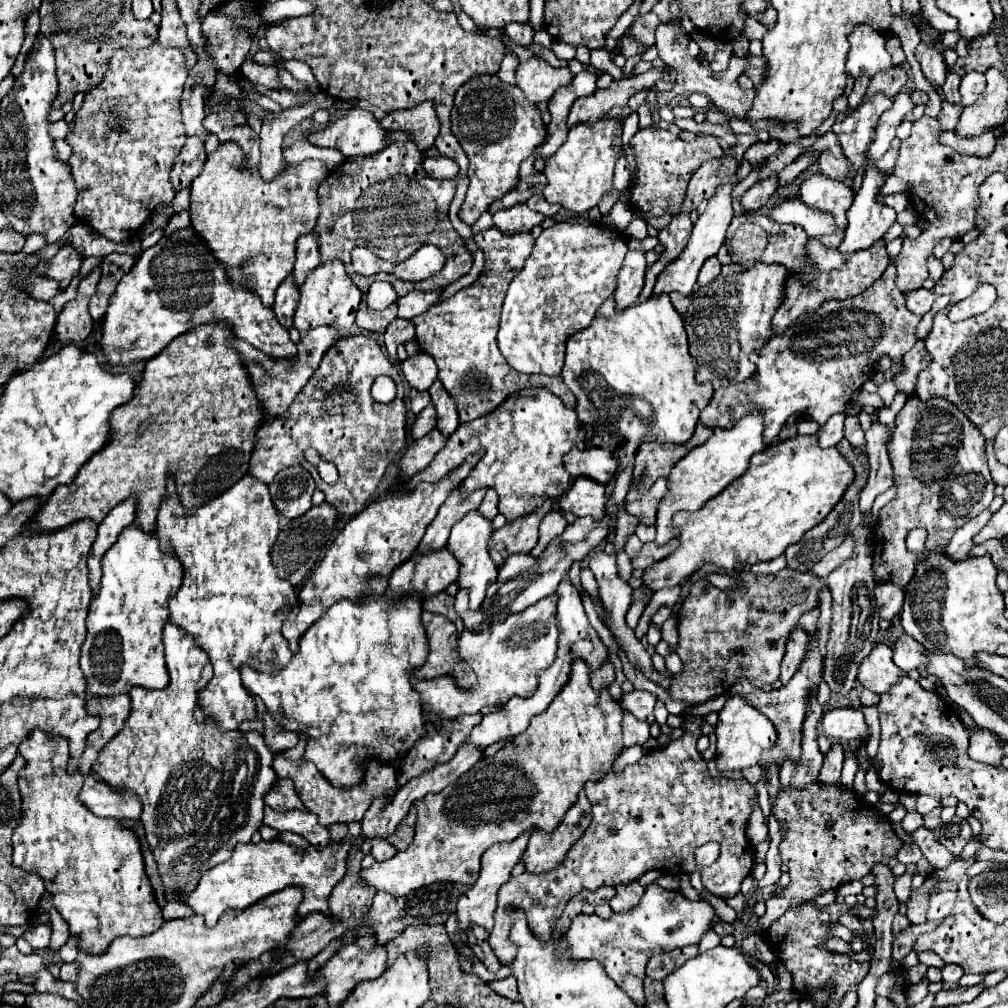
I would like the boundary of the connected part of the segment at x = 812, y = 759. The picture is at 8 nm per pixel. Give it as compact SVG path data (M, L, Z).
M811 700L811 708L807 708L807 720L803 726L803 750L799 764L783 764L781 768L781 788L805 788L807 784L819 782L819 770L823 764L823 754L817 746L817 722L823 714L823 706L817 700Z

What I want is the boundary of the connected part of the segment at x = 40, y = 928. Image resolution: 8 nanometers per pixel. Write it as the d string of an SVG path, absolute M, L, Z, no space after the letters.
M37 924L33 928L29 928L23 938L33 946L33 950L43 950L49 946L49 938L51 938L51 926L45 924Z

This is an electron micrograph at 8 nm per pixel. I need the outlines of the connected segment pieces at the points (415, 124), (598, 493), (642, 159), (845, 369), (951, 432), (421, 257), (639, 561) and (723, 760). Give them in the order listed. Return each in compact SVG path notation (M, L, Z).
M431 100L421 102L413 108L403 108L403 110L393 110L381 120L383 128L391 130L411 130L415 132L415 144L423 152L425 148L433 146L435 138L439 136L441 122L435 112L435 104Z
M579 476L559 498L559 508L575 516L591 516L599 520L605 516L605 486Z
M645 128L631 138L631 146L637 152L637 174L635 184L629 186L629 202L639 210L653 212L655 216L679 214L687 194L687 182L691 172L707 158L717 158L723 154L719 144L701 146L699 142L685 142L669 130Z
M889 264L883 278L871 284L863 294L855 298L845 298L845 300L831 300L823 304L823 308L807 316L803 324L797 324L795 328L789 328L789 332L769 338L769 342L761 350L755 350L751 354L751 360L757 364L755 374L737 386L715 390L711 402L701 410L699 420L711 428L715 426L729 428L741 416L745 416L751 408L763 408L765 410L763 436L767 444L771 444L777 438L785 420L791 414L808 414L819 426L823 426L833 414L845 410L845 404L851 402L853 394L873 376L873 366L877 364L881 356L899 360L907 350L915 346L917 342L915 330L917 330L919 320L921 318L907 308L905 292L901 292L895 284L895 266Z
M915 394L907 398L897 414L889 458L895 472L897 496L885 504L879 514L877 528L885 528L885 540L875 542L873 572L875 582L891 580L905 588L915 572L915 562L923 558L907 550L907 532L919 526L925 528L929 532L929 550L939 552L957 528L983 508L989 508L995 498L995 482L987 468L985 438L975 424L945 398L931 398L929 402Z
M425 244L407 260L403 260L399 264L387 264L389 270L385 270L385 272L397 274L399 280L405 280L405 282L421 282L421 280L437 274L445 262L446 257L439 248Z
M673 538L673 540L669 540L667 544L663 544L663 546L659 546L659 544L655 544L655 542L645 542L643 546L641 546L641 550L639 550L639 554L633 558L633 568L645 568L647 564L653 564L655 560L661 560L663 556L669 556L675 548L679 546L679 540L677 538Z
M739 694L731 696L723 710L719 712L719 722L715 726L717 732L717 754L715 764L719 772L727 770L741 770L747 766L755 766L761 758L761 754L769 748L773 748L777 740L777 732L767 716L763 716L759 710L755 710L751 704L747 704Z

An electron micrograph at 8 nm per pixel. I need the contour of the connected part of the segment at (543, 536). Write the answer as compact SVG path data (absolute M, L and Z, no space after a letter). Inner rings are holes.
M553 508L553 510L549 512L549 516L541 522L541 526L539 526L539 542L537 542L530 554L534 557L541 555L543 550L547 548L547 544L549 544L553 538L557 538L557 536L563 534L565 526L567 526L567 520L563 518L561 510L555 510L555 508Z

